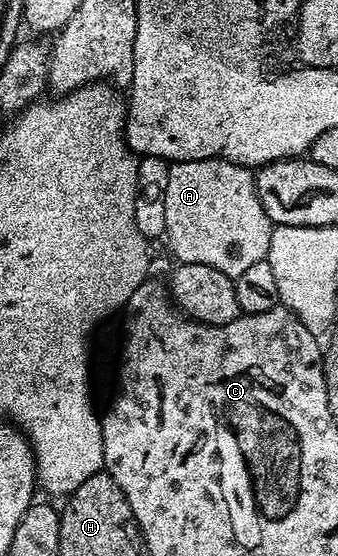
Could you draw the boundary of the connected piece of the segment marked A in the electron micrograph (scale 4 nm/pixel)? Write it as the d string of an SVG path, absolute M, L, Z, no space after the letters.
M218 158L178 160L167 168L162 218L168 244L179 263L213 266L234 278L247 267L254 266L255 262L267 259L274 225L260 204L251 169Z

